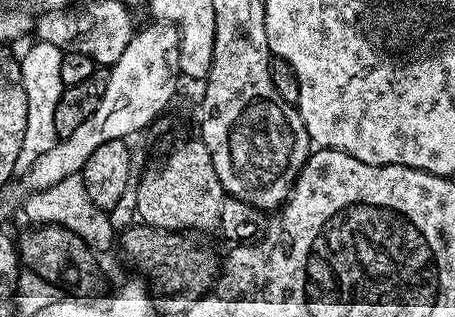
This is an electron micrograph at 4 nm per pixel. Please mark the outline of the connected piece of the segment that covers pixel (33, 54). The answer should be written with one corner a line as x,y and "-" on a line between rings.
33,41
33,46
25,52
24,58
19,59
20,75
26,92
26,128
22,136
22,148
16,161
17,167
27,168
38,156
42,156
58,140
54,128
54,108
58,108
58,100
64,91
64,84
59,72
61,71
64,51
54,44

